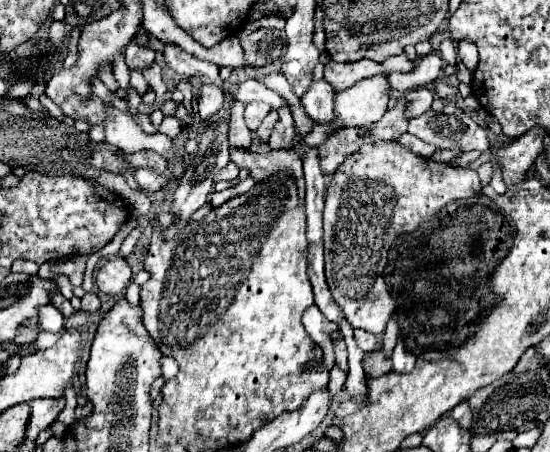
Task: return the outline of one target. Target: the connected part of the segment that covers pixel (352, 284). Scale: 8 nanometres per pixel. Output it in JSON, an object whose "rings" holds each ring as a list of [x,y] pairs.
{"rings":[[[399,142],[365,144],[353,158],[347,158],[339,166],[339,170],[335,172],[327,188],[325,210],[323,210],[325,276],[327,276],[327,284],[329,284],[329,290],[335,302],[343,308],[345,318],[349,320],[353,328],[361,328],[371,334],[385,332],[385,324],[389,322],[395,310],[395,300],[389,296],[387,286],[383,282],[383,270],[387,266],[387,252],[393,240],[399,234],[415,232],[423,224],[423,220],[437,216],[445,204],[453,200],[471,198],[479,192],[481,192],[481,180],[475,170],[453,168],[451,164],[439,164],[431,158],[417,156],[415,152],[401,146]]]}

